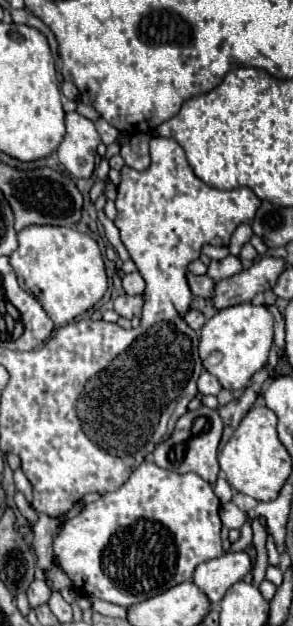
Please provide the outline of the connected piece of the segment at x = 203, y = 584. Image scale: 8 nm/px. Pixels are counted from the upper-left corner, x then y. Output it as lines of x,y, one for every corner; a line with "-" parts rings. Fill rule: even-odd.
224,553
218,559
206,561
196,567
192,583
208,597
208,601
214,605
218,599
224,597
230,585
240,581
248,571
252,569
248,553

